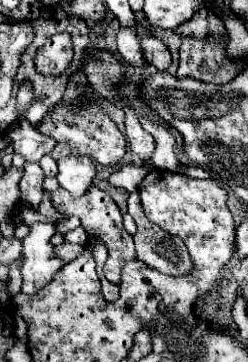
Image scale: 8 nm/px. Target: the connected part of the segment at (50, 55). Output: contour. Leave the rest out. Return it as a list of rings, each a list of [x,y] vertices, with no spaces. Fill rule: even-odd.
[[[55,34],[41,46],[35,54],[35,68],[39,74],[57,74],[63,72],[73,56],[71,36],[69,34]]]

